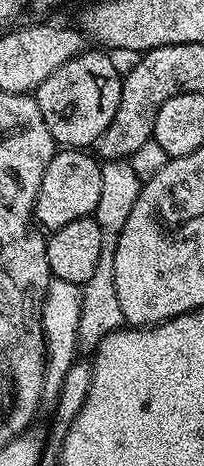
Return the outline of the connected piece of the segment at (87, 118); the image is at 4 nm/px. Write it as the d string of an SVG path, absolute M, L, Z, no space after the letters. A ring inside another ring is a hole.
M101 49L84 50L67 65L61 65L39 85L35 98L47 129L51 129L54 144L65 149L89 149L97 138L111 125L115 109L119 109L122 72L113 64L114 56ZM105 54L105 55L104 55ZM110 55L110 56L109 56Z

